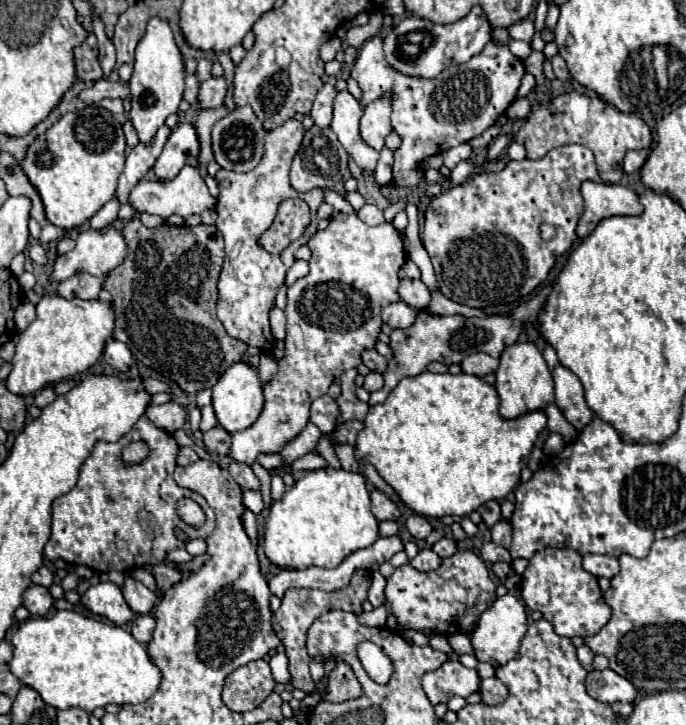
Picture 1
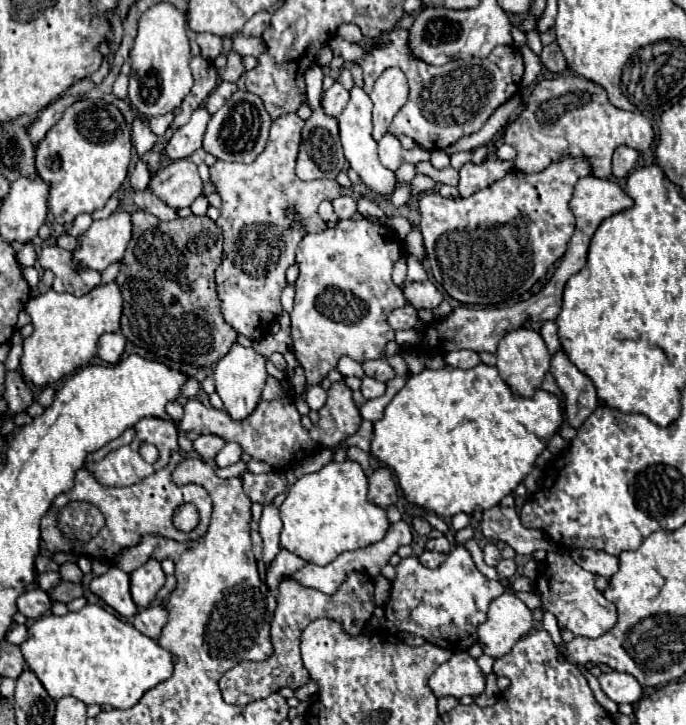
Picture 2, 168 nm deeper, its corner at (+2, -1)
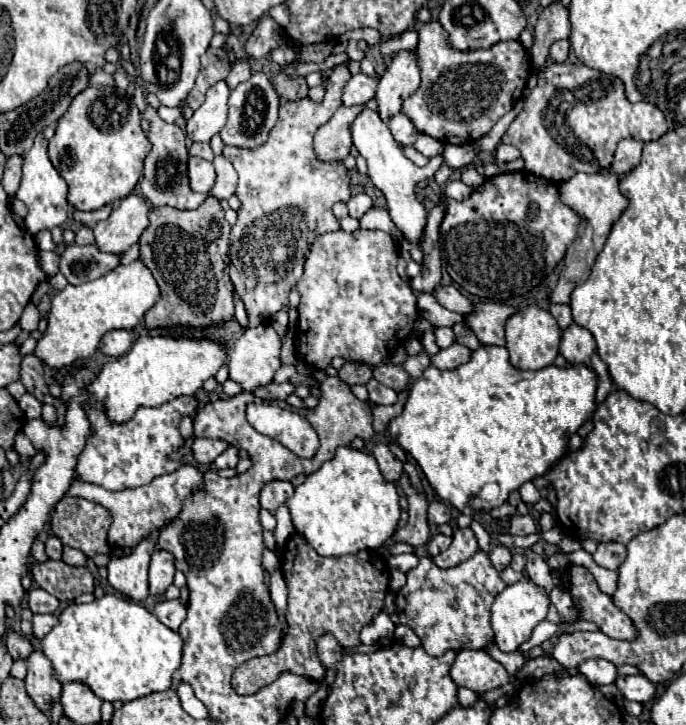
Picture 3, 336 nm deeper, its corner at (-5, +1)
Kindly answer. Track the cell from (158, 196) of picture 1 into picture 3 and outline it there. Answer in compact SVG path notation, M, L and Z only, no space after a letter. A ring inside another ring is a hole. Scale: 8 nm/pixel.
M190 157L188 175L190 175L190 187L198 193L208 193L216 183L214 165L200 157Z

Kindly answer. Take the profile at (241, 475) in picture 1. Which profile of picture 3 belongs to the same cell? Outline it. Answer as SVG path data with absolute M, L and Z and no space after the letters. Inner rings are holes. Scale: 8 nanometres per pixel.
M272 481L268 483L262 493L260 493L260 505L262 509L268 509L270 513L276 513L276 509L280 505L286 503L286 499L294 493L294 487L292 483L288 481Z

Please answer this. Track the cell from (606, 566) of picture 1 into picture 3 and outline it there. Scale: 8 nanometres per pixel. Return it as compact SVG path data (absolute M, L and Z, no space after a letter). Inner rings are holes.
M610 541L610 543L600 543L596 553L594 553L594 561L604 567L604 569L612 569L616 571L626 557L626 547L622 543Z

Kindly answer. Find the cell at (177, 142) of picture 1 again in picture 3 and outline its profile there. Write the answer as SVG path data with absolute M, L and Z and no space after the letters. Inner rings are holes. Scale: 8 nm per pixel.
M218 81L206 93L206 101L188 119L188 137L198 143L208 143L228 119L228 95L226 81Z

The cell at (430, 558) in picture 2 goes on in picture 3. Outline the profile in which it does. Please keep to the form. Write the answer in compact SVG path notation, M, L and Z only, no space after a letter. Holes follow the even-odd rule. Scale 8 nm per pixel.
M470 527L458 529L458 531L454 533L454 537L452 537L452 545L450 545L444 553L440 553L440 555L434 559L434 563L436 563L438 567L448 569L448 567L454 567L454 565L470 559L476 551L478 551L478 543L476 543L476 537L474 537L472 529L470 529Z

